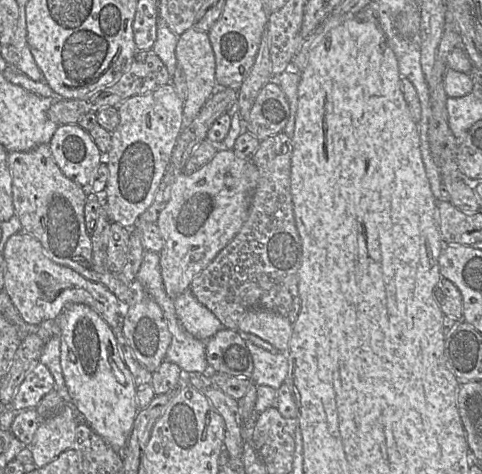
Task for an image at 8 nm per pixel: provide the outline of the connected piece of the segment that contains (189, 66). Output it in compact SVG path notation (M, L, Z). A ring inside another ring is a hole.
M192 27L178 37L176 45L177 65L184 72L188 94L183 107L183 128L200 113L202 107L218 88L215 71L215 54L207 32Z

